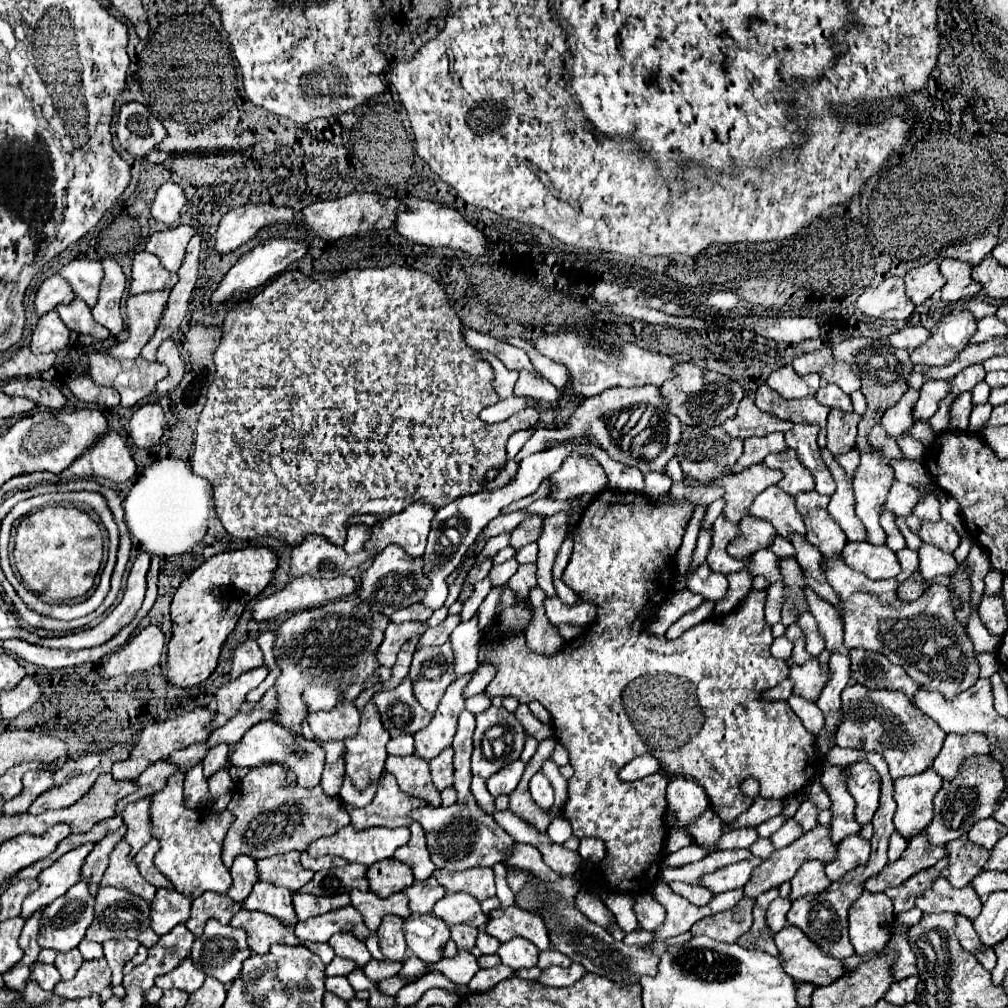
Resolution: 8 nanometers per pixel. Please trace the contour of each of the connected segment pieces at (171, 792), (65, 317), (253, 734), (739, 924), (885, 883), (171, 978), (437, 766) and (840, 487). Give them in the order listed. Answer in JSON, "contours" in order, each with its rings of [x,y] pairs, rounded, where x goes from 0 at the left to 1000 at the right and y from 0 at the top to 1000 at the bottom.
{"contours":[[[[174,766],[166,772],[166,778],[160,786],[150,790],[150,827],[158,833],[160,841],[152,851],[154,861],[172,875],[174,883],[182,889],[195,891],[201,885],[217,885],[223,887],[229,879],[229,867],[219,855],[219,839],[223,827],[231,815],[227,806],[219,806],[217,810],[209,810],[209,806],[197,802],[188,804],[182,798],[182,770]]],[[[76,294],[70,302],[66,304],[59,304],[57,306],[61,317],[64,319],[64,323],[72,329],[80,329],[80,331],[88,331],[96,337],[104,337],[110,331],[106,329],[106,325],[102,325],[98,319],[92,317],[90,313],[90,306]]],[[[265,714],[265,716],[253,718],[253,722],[245,724],[245,728],[237,734],[233,744],[229,746],[227,756],[231,760],[247,760],[247,762],[251,762],[251,760],[257,760],[257,758],[265,758],[265,754],[285,758],[297,770],[297,780],[313,782],[316,778],[316,774],[318,774],[322,750],[320,750],[320,742],[316,742],[316,736],[293,734],[293,730],[289,730],[289,726],[285,726],[285,722],[277,722],[275,716]]],[[[737,891],[727,901],[711,905],[707,909],[701,909],[693,917],[688,917],[686,927],[688,929],[699,927],[699,929],[703,929],[707,933],[729,935],[747,917],[747,911],[745,911],[747,897],[749,897],[747,891]]],[[[914,825],[902,833],[902,837],[892,853],[888,853],[886,857],[880,857],[870,869],[864,869],[856,877],[856,881],[862,885],[876,885],[880,881],[892,879],[900,871],[904,871],[912,863],[928,857],[934,851],[938,851],[938,841],[920,837],[920,829],[916,829],[916,825]]],[[[186,950],[186,952],[182,952],[182,956],[178,960],[174,960],[174,964],[168,964],[168,966],[154,970],[154,978],[160,982],[176,980],[176,982],[182,982],[186,986],[191,986],[195,980],[199,980],[201,972],[203,972],[201,964],[193,962],[189,950]]],[[[445,740],[436,750],[426,754],[426,764],[428,764],[430,778],[436,786],[445,782],[449,774],[449,742]]],[[[814,446],[814,452],[816,452],[818,460],[824,464],[824,470],[826,470],[828,480],[830,480],[830,486],[824,492],[820,506],[824,508],[824,514],[828,518],[832,518],[832,522],[836,524],[836,528],[840,530],[842,536],[856,538],[858,536],[858,524],[850,516],[848,506],[846,506],[846,482],[844,482],[844,476],[840,474],[838,466],[834,464],[834,460],[828,456],[828,452],[822,446]]]]}

